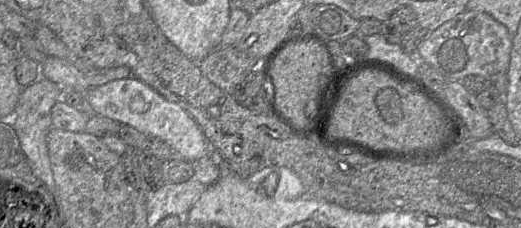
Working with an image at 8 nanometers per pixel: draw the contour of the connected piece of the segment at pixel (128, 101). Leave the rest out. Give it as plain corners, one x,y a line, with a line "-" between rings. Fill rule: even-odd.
134,76
92,87
85,93
85,100
86,110
90,114
108,117
121,125
130,125
148,136
164,141
181,160
194,162
214,156
209,141
193,117

